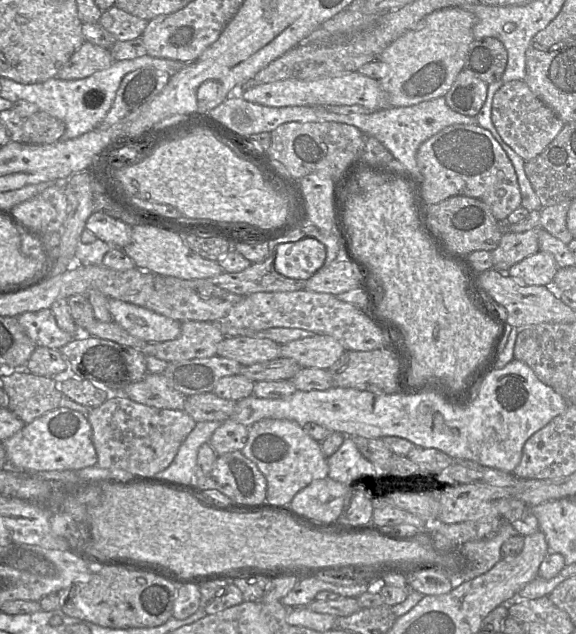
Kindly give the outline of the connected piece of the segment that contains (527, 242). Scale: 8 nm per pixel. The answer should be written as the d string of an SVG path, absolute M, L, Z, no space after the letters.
M538 228L525 232L505 231L498 247L493 250L493 268L508 271L514 264L538 252Z

